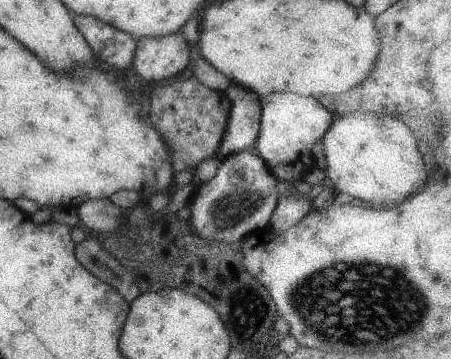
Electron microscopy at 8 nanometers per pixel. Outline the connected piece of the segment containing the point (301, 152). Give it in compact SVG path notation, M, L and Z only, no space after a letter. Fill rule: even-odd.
M266 93L260 99L259 131L253 151L266 164L275 181L287 182L287 190L292 193L293 183L303 180L315 165L311 148L329 129L331 113L313 97L301 97L295 93Z

